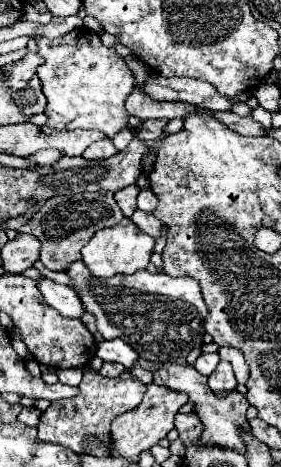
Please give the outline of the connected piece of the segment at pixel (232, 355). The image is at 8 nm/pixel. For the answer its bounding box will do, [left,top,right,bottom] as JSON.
[219,348,249,384]

